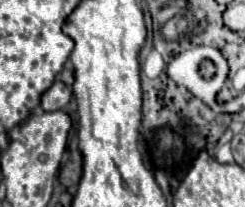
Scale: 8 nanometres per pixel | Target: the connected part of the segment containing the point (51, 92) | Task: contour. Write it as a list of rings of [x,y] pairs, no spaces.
[[[57,79],[45,93],[43,93],[43,99],[41,99],[41,107],[45,111],[57,111],[57,109],[65,109],[69,105],[73,97],[73,91],[71,87],[67,87],[61,79]]]

